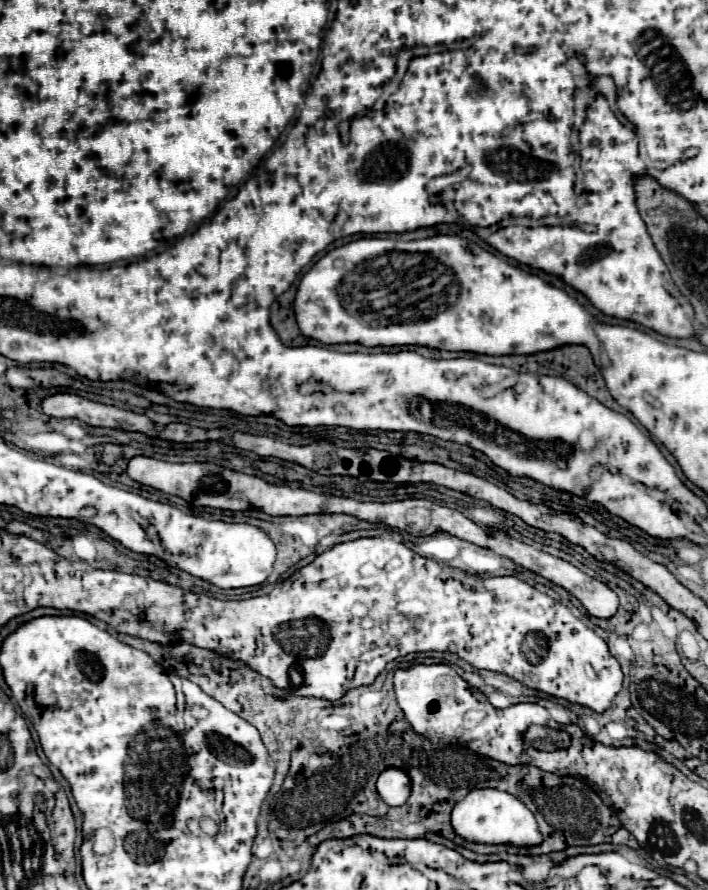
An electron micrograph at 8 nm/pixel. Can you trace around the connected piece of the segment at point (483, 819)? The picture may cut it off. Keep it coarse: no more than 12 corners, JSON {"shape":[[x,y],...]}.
{"shape":[[474,789],[452,809],[470,843],[534,847],[542,833],[514,795]]}

